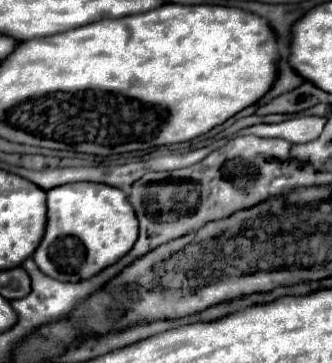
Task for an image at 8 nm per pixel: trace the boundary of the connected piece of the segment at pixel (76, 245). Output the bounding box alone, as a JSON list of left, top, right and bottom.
[33,182,137,282]

